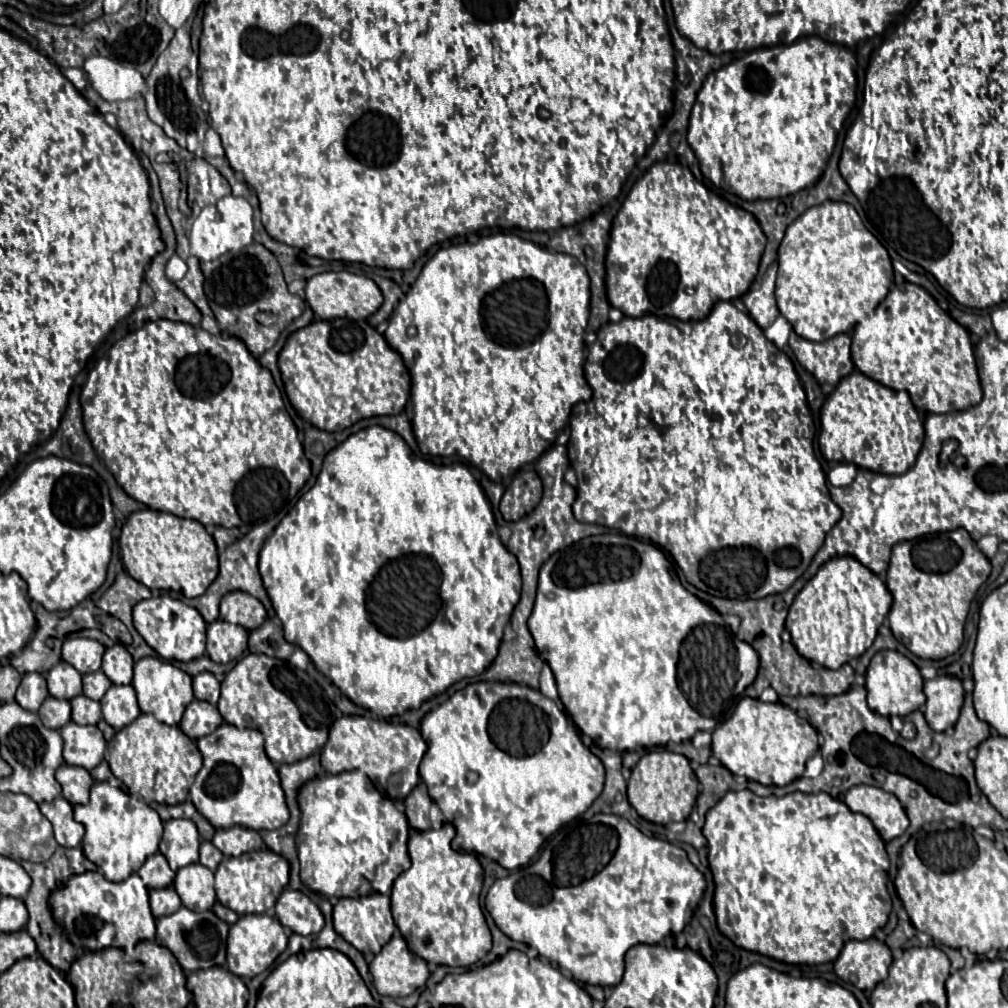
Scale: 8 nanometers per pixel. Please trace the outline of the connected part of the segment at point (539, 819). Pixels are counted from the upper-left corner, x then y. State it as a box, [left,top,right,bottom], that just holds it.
[420,682,604,870]

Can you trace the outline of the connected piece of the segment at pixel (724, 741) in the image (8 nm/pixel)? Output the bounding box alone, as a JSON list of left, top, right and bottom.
[712,698,818,784]

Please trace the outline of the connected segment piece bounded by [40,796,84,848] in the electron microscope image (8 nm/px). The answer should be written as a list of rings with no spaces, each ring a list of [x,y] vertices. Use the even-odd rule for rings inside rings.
[[[58,796],[52,802],[42,802],[40,812],[50,820],[56,842],[66,848],[74,848],[84,838],[84,826],[72,818],[72,804]]]

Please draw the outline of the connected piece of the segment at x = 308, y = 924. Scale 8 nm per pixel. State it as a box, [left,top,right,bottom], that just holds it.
[276,888,324,936]

